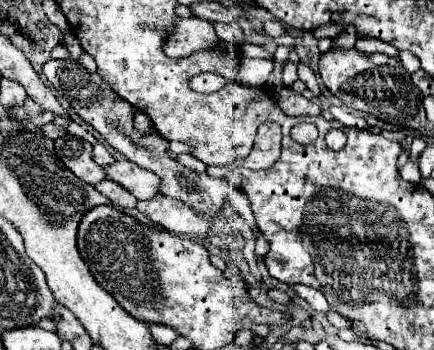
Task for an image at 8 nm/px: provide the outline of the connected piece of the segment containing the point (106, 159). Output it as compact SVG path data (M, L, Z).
M95 143L95 145L93 145L93 161L95 161L97 165L105 167L105 165L111 165L111 163L115 161L115 157L105 149L103 143Z

